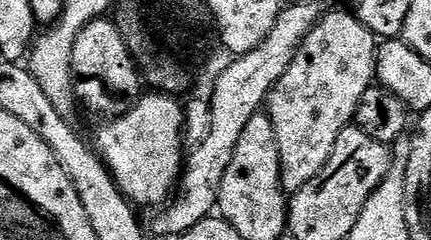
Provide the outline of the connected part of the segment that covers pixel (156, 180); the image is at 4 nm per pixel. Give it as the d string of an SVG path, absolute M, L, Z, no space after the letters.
M145 93L142 94L141 98L129 108L128 111L123 115L117 116L116 119L108 120L104 125L97 131L97 143L95 142L95 150L98 155L101 156L101 160L105 162L106 167L108 167L110 173L113 174L113 180L117 183L117 187L122 193L125 194L125 198L129 200L130 203L136 205L138 208L141 207L153 207L152 209L157 209L162 206L174 194L175 188L180 180L181 173L183 170L183 151L181 155L181 131L183 135L183 128L185 127L185 112L183 110L182 104L177 104L172 94L169 93Z

